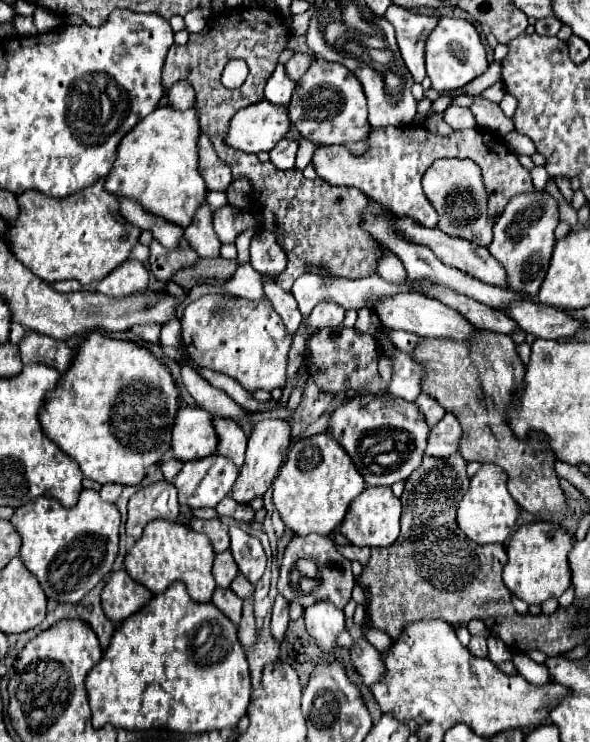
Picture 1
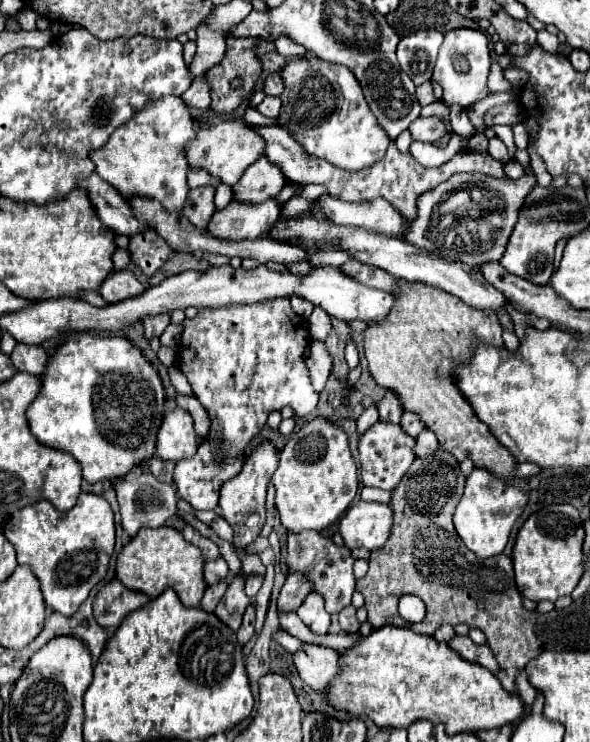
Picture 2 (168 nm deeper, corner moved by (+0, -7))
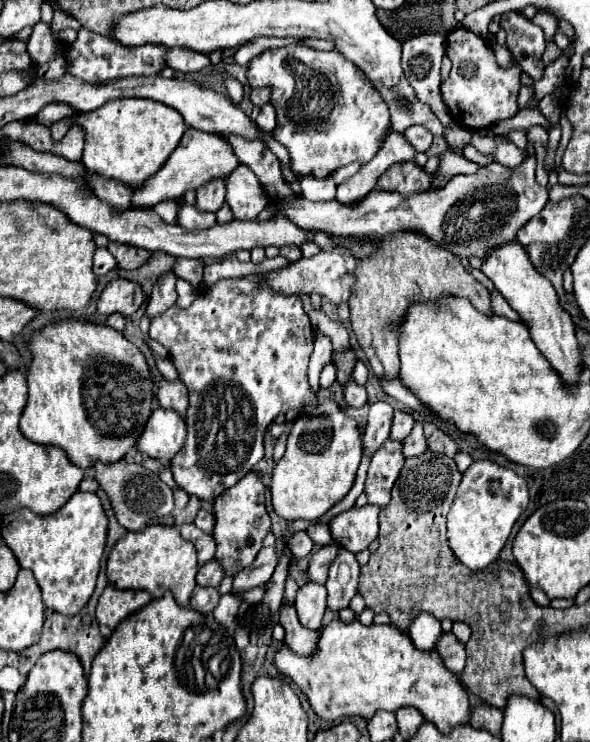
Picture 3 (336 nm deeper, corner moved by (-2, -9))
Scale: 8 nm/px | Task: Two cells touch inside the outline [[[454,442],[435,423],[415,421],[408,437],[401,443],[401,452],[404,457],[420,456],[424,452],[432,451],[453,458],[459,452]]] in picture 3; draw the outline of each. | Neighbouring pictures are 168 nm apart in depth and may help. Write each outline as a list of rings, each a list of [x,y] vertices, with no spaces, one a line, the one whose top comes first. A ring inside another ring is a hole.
[[[415,421],[415,424],[408,433],[408,437],[401,443],[401,452],[404,457],[420,456],[428,451],[426,439],[423,433],[423,423]]]
[[[423,423],[423,433],[428,451],[437,452],[450,458],[459,452],[455,441],[438,429],[435,423]]]

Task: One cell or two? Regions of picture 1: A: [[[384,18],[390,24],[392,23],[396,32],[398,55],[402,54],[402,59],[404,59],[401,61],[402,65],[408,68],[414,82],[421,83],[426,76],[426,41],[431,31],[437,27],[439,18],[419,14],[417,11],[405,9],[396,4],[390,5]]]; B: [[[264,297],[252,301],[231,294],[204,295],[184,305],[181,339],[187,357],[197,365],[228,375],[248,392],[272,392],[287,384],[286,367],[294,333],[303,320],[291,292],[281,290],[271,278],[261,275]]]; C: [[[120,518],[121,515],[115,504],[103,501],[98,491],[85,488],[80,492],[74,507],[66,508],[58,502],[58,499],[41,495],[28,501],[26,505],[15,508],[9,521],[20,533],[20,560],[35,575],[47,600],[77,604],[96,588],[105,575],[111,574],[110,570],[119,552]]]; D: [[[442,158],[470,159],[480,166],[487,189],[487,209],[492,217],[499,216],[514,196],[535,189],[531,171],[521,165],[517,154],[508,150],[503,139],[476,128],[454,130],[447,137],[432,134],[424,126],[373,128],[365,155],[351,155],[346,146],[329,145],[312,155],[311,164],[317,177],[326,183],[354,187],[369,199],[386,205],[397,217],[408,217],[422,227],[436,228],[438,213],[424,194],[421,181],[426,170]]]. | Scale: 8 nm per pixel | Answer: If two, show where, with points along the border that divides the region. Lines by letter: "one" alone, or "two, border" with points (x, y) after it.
A: one
B: two, border (264, 296), (271, 302), (271, 305), (283, 321), (283, 325), (292, 334)
C: one
D: one

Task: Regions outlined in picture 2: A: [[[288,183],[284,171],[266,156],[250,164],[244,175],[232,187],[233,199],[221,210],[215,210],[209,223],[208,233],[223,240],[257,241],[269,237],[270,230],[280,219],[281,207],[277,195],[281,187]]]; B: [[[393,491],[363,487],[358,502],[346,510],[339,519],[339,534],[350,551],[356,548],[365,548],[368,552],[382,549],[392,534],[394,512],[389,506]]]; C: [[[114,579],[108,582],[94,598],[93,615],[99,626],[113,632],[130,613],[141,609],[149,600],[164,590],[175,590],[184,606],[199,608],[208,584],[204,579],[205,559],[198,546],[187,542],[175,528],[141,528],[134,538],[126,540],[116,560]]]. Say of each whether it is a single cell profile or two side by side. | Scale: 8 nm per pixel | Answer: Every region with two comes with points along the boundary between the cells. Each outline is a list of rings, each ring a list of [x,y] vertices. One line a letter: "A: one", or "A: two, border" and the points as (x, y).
A: two, border (276, 195), (258, 202), (232, 199)
B: two, border (360, 499), (374, 501), (388, 504)
C: two, border (114, 577), (119, 579), (128, 588), (142, 591), (150, 599)

